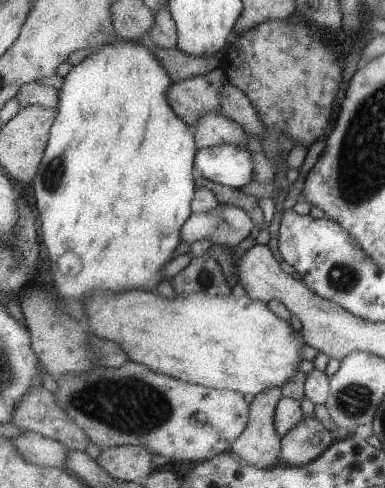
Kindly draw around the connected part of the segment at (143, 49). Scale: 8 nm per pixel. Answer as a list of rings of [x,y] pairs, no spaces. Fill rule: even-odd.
[[[115,38],[110,44],[102,44],[100,48],[90,56],[83,58],[62,77],[62,86],[57,91],[57,110],[56,117],[53,120],[53,126],[49,129],[49,138],[42,152],[41,164],[38,166],[37,174],[32,180],[32,190],[34,190],[35,206],[38,209],[40,219],[40,234],[42,234],[42,244],[46,246],[46,258],[50,260],[50,272],[56,288],[56,296],[62,300],[62,306],[68,308],[80,308],[80,310],[68,310],[74,320],[82,318],[84,306],[82,298],[90,290],[106,290],[106,292],[122,292],[122,290],[132,290],[132,288],[144,288],[152,290],[158,286],[162,280],[162,268],[168,264],[172,258],[174,249],[181,240],[180,226],[184,225],[190,216],[190,202],[194,194],[194,182],[192,182],[192,162],[194,154],[197,154],[194,148],[192,136],[186,132],[184,122],[174,114],[173,108],[166,102],[166,90],[172,84],[166,70],[158,62],[156,56],[149,50],[149,45],[144,39],[136,42],[122,42],[120,38]],[[72,250],[74,254],[80,256],[82,260],[82,270],[76,276],[62,276],[56,270],[56,258],[62,252]]]

